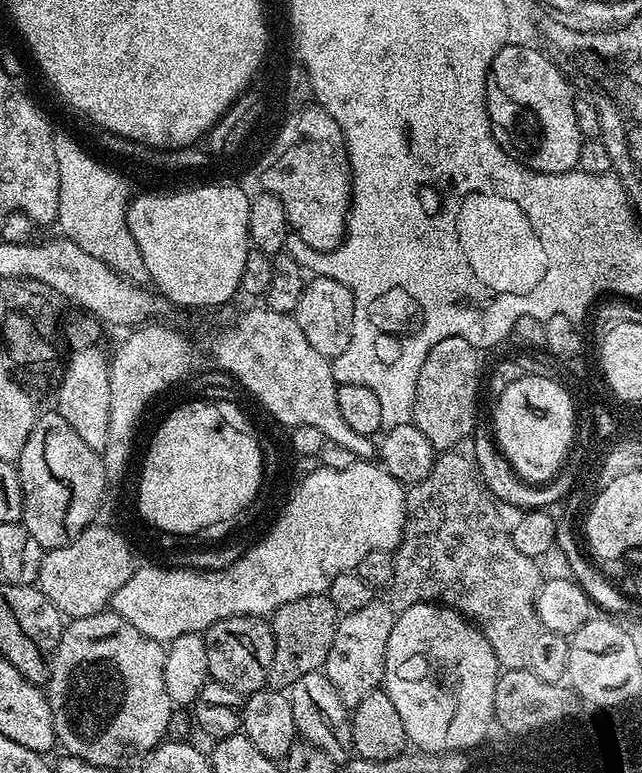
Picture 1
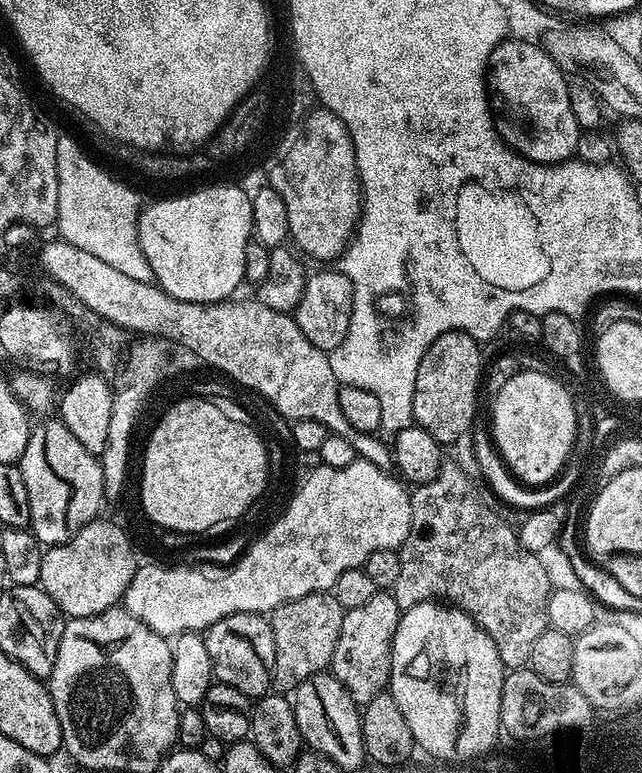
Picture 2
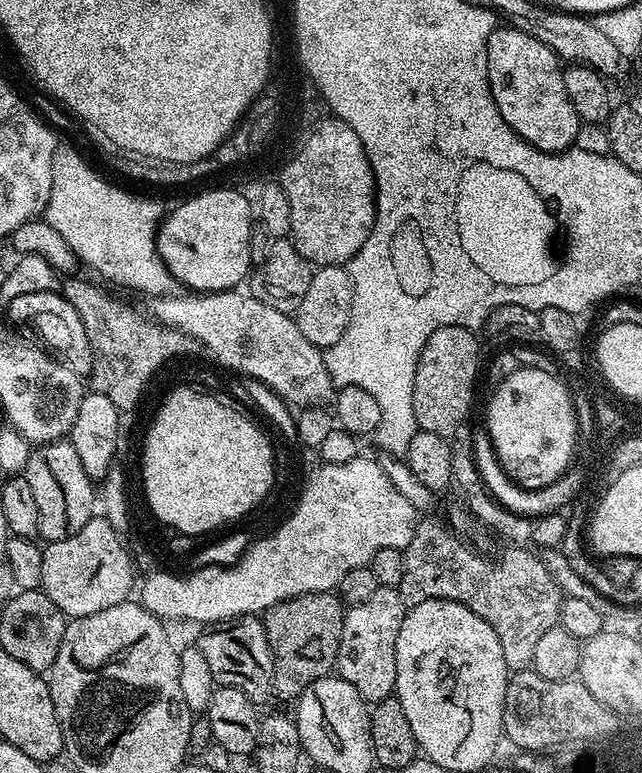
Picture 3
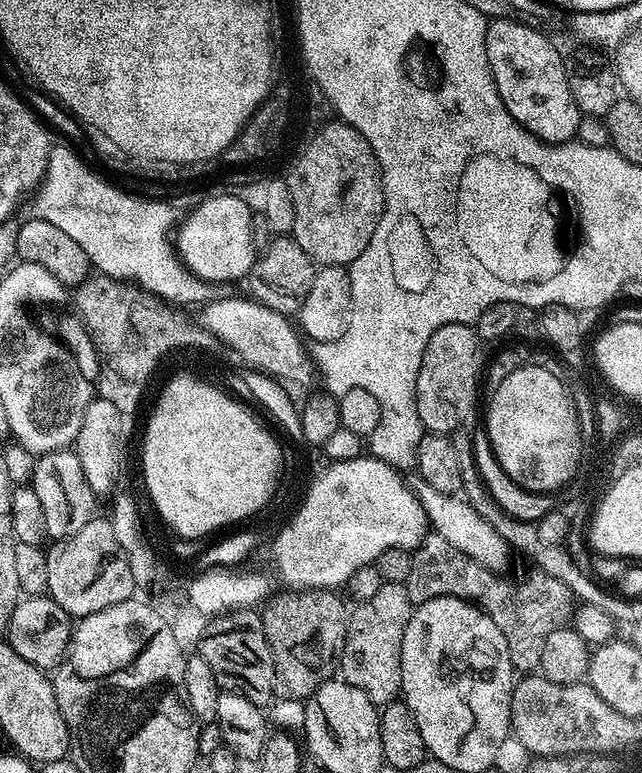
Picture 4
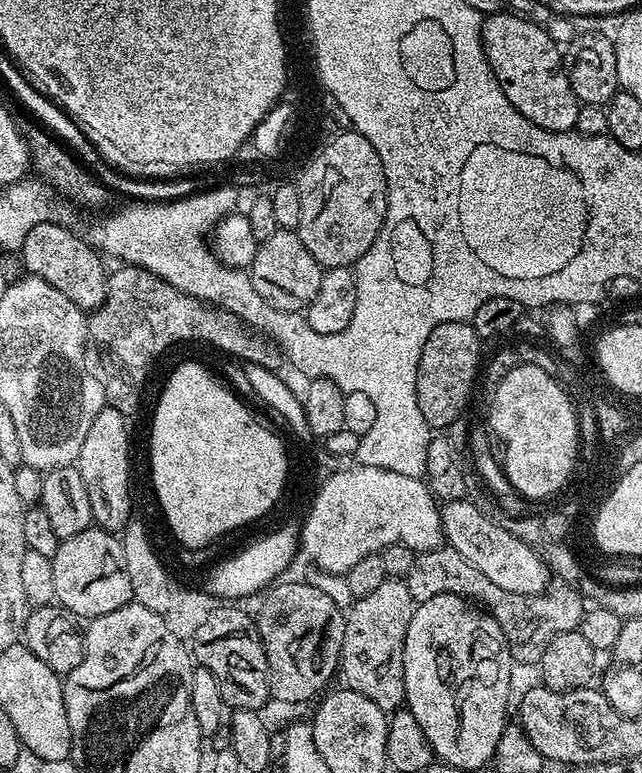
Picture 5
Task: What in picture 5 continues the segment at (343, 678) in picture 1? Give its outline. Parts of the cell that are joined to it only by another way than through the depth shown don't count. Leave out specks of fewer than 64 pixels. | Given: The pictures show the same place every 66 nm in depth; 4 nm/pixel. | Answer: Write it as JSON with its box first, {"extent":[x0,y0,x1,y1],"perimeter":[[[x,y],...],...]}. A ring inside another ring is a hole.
{"extent":[339,578,417,714],"perimeter":[[[389,578],[370,594],[359,597],[347,609],[342,634],[339,675],[353,692],[362,694],[385,712],[391,714],[404,704],[404,647],[406,630],[417,603],[407,583]]]}

